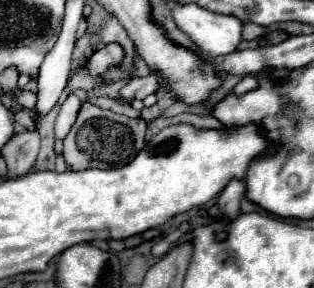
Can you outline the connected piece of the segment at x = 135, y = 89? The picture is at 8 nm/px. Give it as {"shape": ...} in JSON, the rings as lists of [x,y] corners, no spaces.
{"shape":[[[149,73],[147,77],[131,79],[129,85],[119,93],[121,101],[131,101],[131,99],[145,99],[149,93],[157,91],[163,87],[163,79],[159,73]]]}

